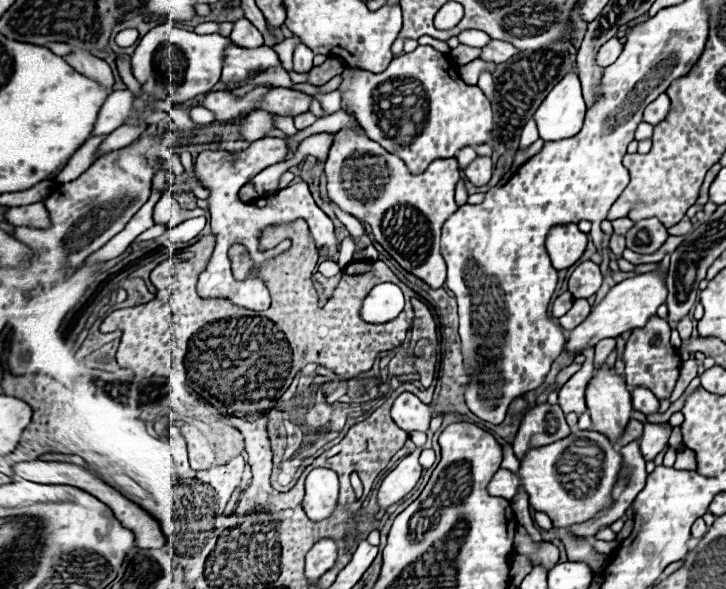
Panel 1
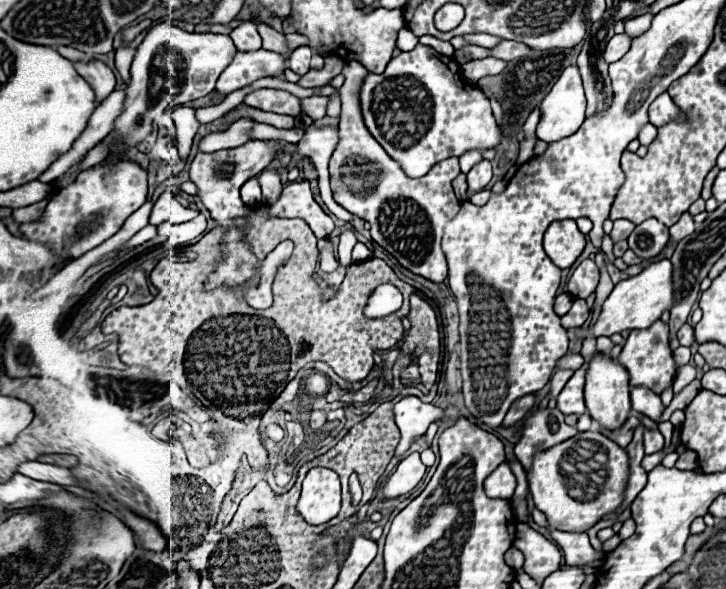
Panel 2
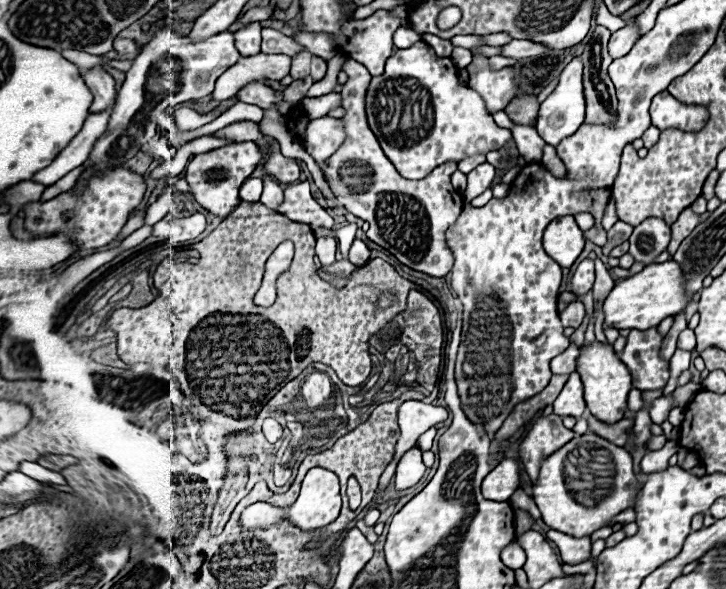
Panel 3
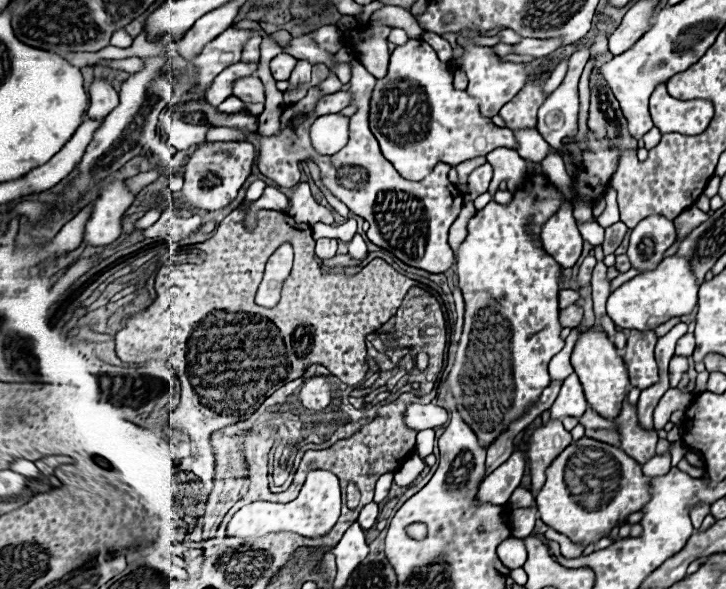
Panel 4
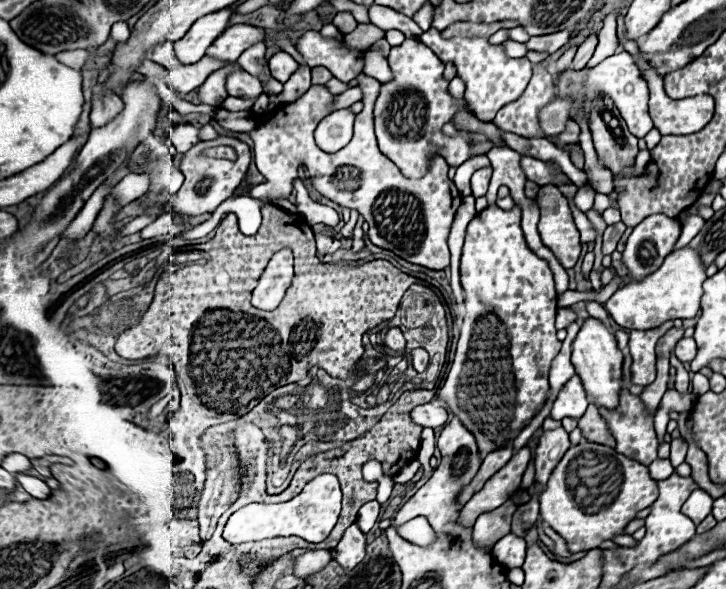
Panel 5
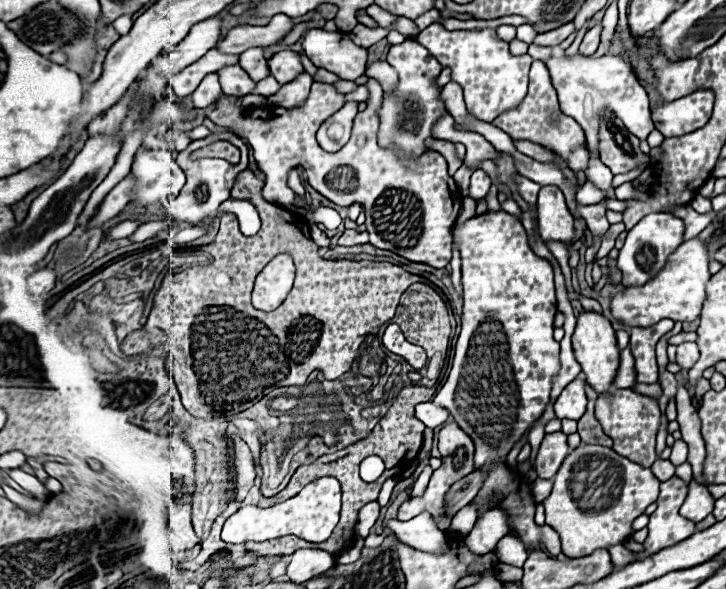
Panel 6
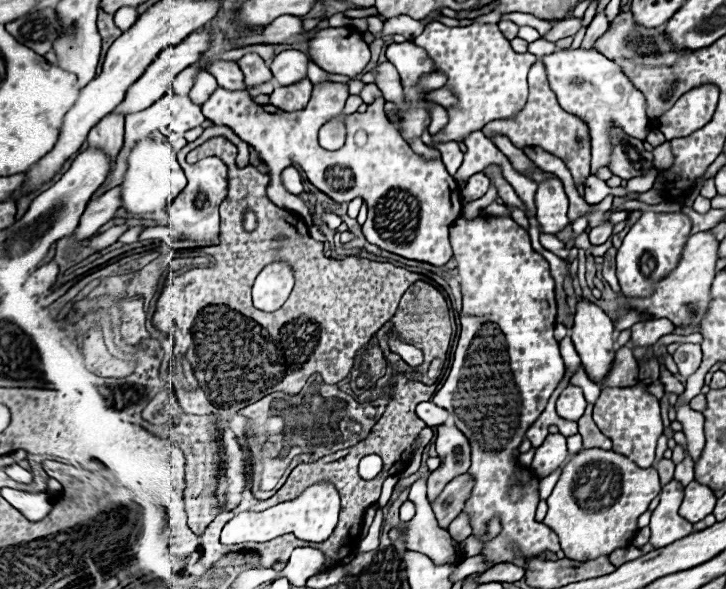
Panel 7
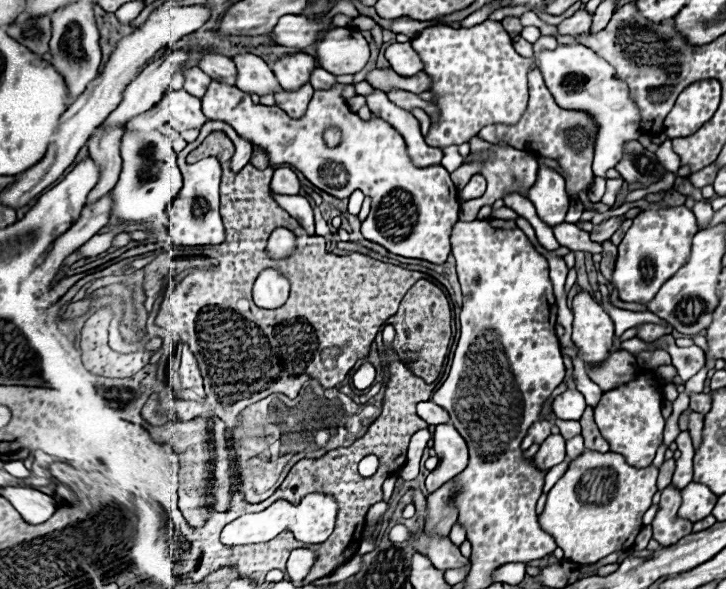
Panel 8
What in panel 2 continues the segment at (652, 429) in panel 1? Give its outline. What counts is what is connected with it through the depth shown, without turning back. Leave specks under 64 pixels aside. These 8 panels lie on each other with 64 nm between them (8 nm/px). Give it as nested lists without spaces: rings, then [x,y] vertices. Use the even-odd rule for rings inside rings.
[[[644,428],[644,450],[646,450],[646,454],[660,452],[662,448],[664,448],[664,436],[660,434],[660,430]]]

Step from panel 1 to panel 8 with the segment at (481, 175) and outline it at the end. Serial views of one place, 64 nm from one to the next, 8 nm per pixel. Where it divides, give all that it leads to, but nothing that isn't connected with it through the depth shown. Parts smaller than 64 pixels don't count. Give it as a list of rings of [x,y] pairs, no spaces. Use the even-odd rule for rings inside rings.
[[[476,174],[476,176],[472,176],[470,182],[462,188],[460,198],[462,198],[462,202],[466,202],[466,200],[474,200],[474,198],[480,198],[480,196],[484,194],[484,190],[486,190],[486,178]]]

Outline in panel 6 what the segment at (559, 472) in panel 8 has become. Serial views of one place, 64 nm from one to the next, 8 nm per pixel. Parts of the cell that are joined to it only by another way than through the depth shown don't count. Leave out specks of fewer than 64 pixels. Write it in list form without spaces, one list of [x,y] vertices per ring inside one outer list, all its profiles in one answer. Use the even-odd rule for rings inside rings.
[[[534,480],[532,482],[532,494],[534,494],[536,502],[542,502],[550,490],[552,490],[552,480]]]

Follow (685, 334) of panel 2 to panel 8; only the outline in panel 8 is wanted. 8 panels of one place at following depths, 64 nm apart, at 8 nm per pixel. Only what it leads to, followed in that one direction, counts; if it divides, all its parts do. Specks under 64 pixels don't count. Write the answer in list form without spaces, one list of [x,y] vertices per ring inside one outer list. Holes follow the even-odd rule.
[[[670,334],[662,336],[658,340],[662,350],[668,350],[672,356],[672,366],[678,370],[678,376],[682,382],[692,378],[702,366],[704,366],[704,350],[700,346],[686,346],[680,348],[674,344],[674,338]]]

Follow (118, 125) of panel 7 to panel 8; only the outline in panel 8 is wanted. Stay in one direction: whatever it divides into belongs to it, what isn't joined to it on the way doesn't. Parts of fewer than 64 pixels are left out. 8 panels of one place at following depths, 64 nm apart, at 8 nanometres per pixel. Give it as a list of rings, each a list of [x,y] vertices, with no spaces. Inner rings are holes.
[[[124,126],[118,128],[96,128],[96,132],[90,136],[88,140],[88,148],[90,148],[90,158],[100,166],[102,174],[100,174],[100,182],[92,188],[92,192],[88,194],[88,202],[96,202],[100,196],[108,194],[114,184],[118,182],[120,176],[120,138],[122,138]]]

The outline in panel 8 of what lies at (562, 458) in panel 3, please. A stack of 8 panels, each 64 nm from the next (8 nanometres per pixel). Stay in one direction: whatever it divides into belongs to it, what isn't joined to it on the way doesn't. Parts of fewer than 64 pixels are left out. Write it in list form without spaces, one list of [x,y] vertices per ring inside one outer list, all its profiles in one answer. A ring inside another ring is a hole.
[[[586,450],[568,464],[566,474],[547,494],[545,508],[538,516],[538,522],[548,534],[556,538],[556,544],[564,550],[566,560],[574,560],[578,564],[594,564],[616,550],[628,550],[630,536],[632,536],[632,546],[634,546],[634,538],[642,530],[642,516],[650,508],[652,496],[658,492],[656,478],[658,478],[658,468],[654,466],[634,468],[626,464],[626,460],[620,454],[614,454],[614,452],[602,454],[602,452]]]

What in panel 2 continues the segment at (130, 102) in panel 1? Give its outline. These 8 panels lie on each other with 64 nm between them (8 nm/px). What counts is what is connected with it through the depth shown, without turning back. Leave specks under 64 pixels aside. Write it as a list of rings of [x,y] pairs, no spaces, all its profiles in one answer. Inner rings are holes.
[[[114,90],[106,100],[102,100],[102,104],[94,110],[88,128],[84,130],[84,134],[74,142],[74,146],[60,158],[56,160],[38,180],[40,182],[54,182],[56,178],[60,178],[72,164],[76,164],[78,160],[84,158],[84,154],[88,150],[92,150],[104,136],[108,136],[114,128],[114,120],[122,114],[124,108],[124,90]]]

